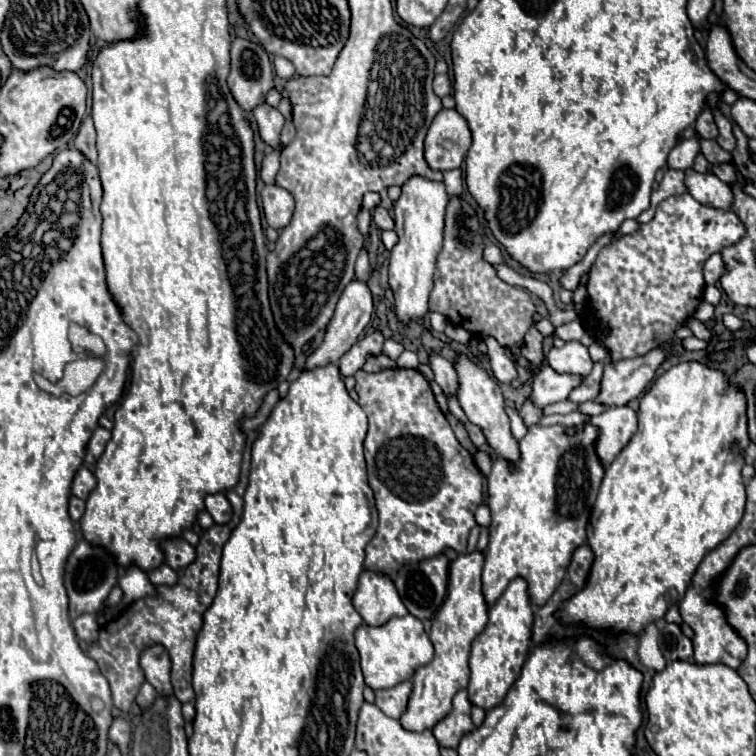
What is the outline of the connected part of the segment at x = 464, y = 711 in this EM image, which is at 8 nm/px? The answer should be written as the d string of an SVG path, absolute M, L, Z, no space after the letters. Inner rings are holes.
M460 690L456 696L454 696L454 702L452 702L452 712L442 718L434 728L434 736L438 740L440 746L444 748L456 748L460 738L468 732L474 730L474 724L470 720L470 700L468 700L468 692L466 690Z

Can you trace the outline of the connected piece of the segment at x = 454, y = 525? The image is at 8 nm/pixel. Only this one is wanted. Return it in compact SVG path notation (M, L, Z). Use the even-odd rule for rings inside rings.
M394 368L394 370L382 370L378 374L368 374L364 370L358 370L356 372L356 392L358 392L358 404L364 408L364 412L368 414L368 436L364 440L364 454L366 454L366 464L368 464L368 480L370 480L370 486L374 490L374 498L376 498L376 508L378 508L378 516L380 516L380 522L378 522L378 530L374 534L374 538L368 542L366 546L366 562L364 566L370 568L370 570L376 570L380 574L388 574L390 578L396 576L396 570L406 564L406 562L418 562L418 560L424 560L424 558L432 558L432 556L438 556L442 554L446 548L454 548L456 552L466 552L466 544L468 544L468 536L470 536L470 530L476 526L476 520L474 520L474 512L478 508L478 504L482 502L482 492L484 492L484 476L482 472L478 470L478 466L474 464L474 458L472 454L460 446L460 442L456 440L446 416L442 414L442 410L438 408L436 400L434 400L434 392L428 384L428 380L418 372L418 370L404 370L404 368Z

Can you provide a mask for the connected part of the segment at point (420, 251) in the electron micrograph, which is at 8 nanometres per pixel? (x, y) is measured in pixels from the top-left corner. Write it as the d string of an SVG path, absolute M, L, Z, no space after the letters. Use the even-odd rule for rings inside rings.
M412 176L402 186L400 198L394 202L394 222L398 244L390 252L390 288L396 298L396 316L402 322L416 320L428 314L428 294L432 290L434 262L442 250L444 210L448 204L448 192L444 182L432 182L428 178Z

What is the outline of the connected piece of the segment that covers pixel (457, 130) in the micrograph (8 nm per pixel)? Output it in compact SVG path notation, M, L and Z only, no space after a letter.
M442 108L428 128L424 156L434 170L462 166L472 144L472 132L466 118L456 108Z

